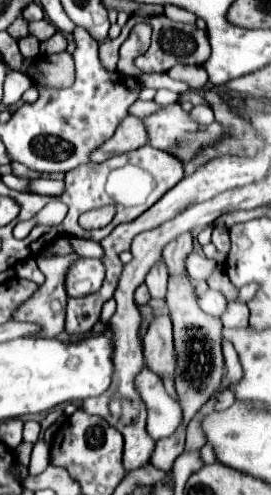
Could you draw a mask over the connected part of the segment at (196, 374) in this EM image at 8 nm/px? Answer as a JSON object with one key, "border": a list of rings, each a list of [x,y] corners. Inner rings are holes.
{"border":[[[187,231],[179,235],[175,241],[171,241],[163,249],[165,263],[171,271],[169,277],[169,289],[167,289],[167,307],[171,311],[173,319],[173,331],[175,331],[175,347],[179,357],[179,377],[175,377],[175,389],[179,395],[179,405],[185,415],[185,425],[191,421],[191,417],[219,391],[221,379],[223,379],[223,353],[221,353],[221,323],[203,313],[195,301],[193,287],[185,279],[185,257],[193,251],[193,231]]]}

